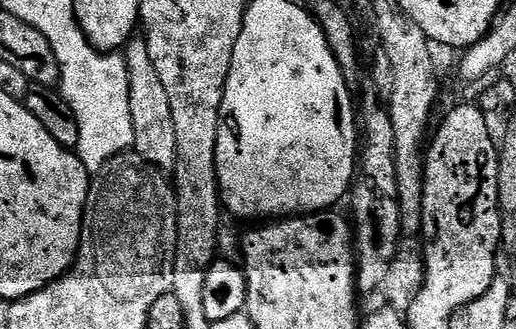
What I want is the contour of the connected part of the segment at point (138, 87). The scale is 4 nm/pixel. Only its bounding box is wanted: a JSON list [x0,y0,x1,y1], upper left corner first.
[124,40,176,167]

